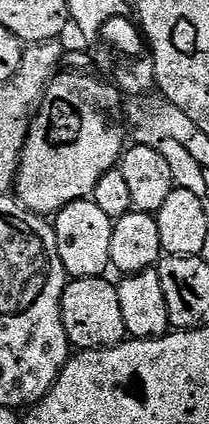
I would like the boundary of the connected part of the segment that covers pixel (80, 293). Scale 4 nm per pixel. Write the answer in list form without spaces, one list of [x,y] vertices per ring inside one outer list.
[[[108,277],[99,279],[72,279],[62,293],[62,325],[69,344],[77,352],[101,351],[117,347],[129,338],[126,321],[122,318],[122,305],[118,301],[118,286]]]

